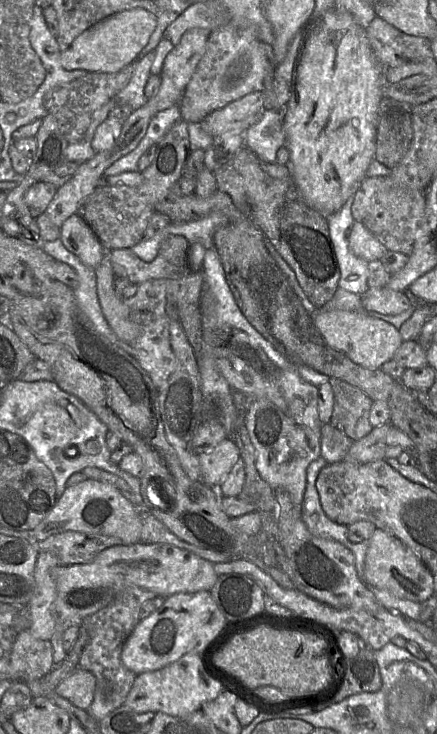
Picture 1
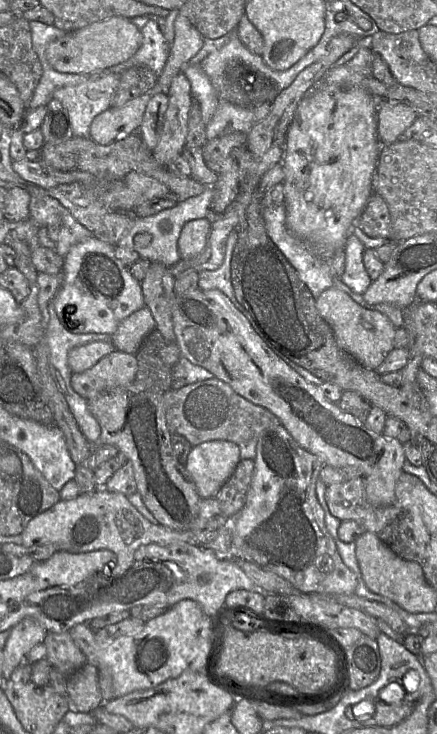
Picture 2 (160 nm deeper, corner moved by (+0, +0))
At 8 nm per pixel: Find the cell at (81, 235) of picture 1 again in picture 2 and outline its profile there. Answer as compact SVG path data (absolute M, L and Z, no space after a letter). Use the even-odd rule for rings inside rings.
M91 235L73 245L64 257L61 286L52 305L68 331L112 336L120 322L144 307L145 302L141 282L115 256L115 246Z

